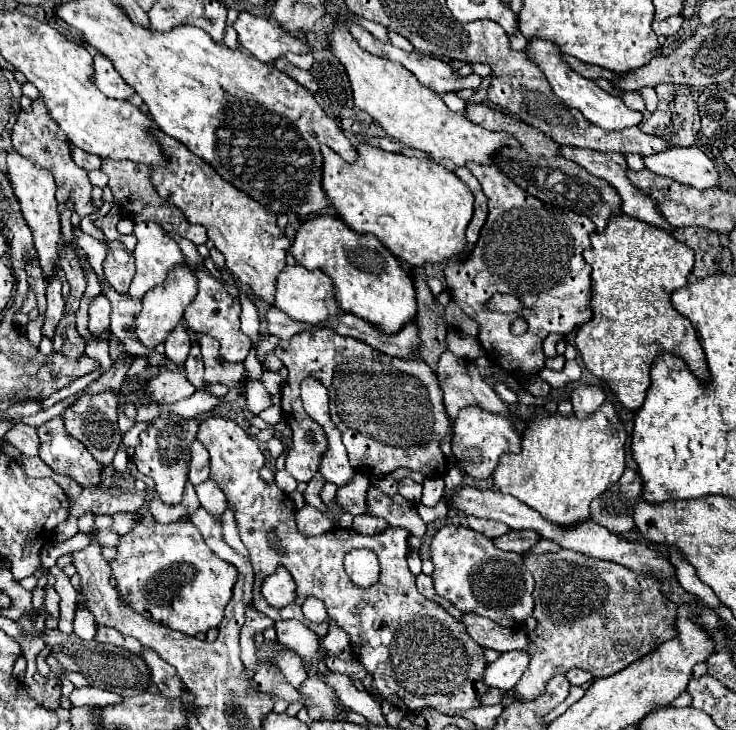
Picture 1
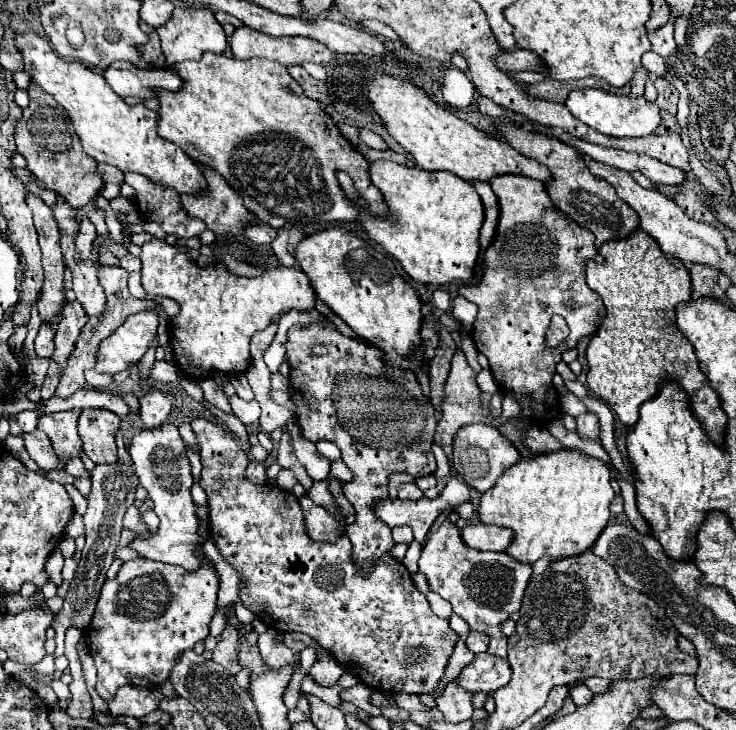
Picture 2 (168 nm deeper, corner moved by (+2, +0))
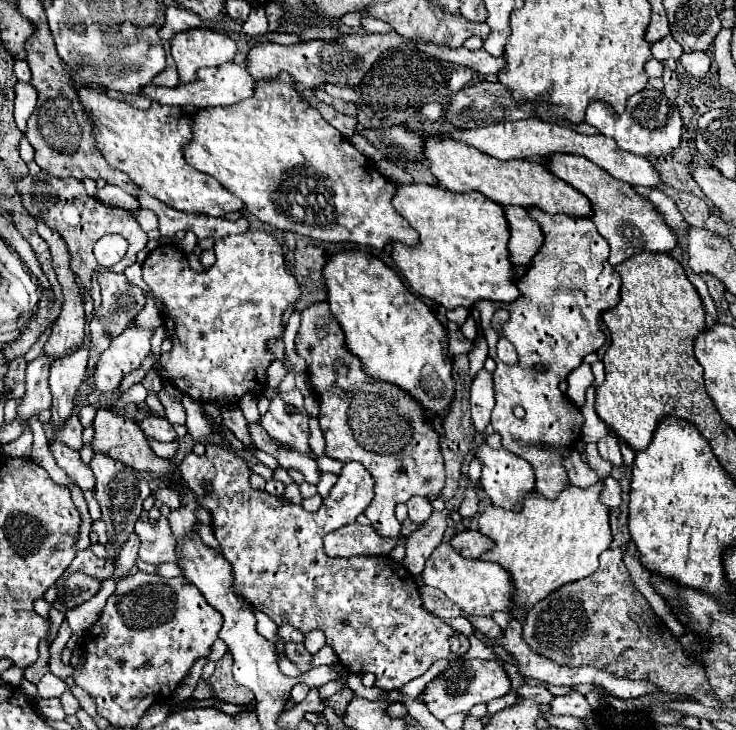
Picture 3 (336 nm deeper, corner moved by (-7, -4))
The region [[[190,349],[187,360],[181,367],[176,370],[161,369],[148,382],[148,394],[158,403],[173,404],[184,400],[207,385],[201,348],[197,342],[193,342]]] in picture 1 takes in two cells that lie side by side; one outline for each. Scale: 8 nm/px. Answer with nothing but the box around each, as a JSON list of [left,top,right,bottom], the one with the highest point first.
[[182,342,207,390],[148,367,195,404]]

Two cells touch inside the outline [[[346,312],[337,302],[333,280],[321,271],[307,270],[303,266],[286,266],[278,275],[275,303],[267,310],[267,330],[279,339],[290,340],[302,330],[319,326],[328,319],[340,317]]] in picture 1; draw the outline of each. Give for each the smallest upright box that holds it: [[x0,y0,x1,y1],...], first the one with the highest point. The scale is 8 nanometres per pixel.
[[274,266,346,326],[265,306,313,340]]

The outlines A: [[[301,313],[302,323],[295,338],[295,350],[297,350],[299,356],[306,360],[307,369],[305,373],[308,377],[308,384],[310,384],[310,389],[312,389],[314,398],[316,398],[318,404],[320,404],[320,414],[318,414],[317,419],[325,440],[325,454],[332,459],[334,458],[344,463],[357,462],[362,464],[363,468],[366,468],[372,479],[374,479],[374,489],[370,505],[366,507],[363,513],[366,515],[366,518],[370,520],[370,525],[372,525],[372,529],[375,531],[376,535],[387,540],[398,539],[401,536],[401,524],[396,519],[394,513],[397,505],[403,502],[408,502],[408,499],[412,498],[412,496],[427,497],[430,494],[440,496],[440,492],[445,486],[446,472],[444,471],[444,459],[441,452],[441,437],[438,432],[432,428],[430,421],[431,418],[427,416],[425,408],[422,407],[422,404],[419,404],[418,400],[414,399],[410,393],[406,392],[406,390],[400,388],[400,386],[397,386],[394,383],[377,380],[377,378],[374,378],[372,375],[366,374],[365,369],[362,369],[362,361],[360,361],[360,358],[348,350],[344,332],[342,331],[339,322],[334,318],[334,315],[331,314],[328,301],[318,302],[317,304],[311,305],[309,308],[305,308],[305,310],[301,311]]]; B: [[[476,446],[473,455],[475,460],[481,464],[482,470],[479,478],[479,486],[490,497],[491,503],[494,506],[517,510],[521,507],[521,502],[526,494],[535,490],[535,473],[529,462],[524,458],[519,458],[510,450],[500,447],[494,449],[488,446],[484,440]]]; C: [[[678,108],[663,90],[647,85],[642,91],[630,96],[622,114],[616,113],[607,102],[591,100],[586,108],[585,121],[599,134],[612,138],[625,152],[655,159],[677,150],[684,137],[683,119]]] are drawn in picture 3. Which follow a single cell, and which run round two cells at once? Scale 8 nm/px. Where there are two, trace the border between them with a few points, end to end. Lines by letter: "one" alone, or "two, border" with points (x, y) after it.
A: one
B: one
C: one

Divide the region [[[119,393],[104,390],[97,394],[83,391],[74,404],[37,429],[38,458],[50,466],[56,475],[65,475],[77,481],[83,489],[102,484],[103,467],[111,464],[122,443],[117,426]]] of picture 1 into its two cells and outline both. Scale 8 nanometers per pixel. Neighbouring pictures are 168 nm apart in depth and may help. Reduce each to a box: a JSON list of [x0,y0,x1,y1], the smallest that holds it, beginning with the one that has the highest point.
[[60,390,122,467],[36,416,103,489]]

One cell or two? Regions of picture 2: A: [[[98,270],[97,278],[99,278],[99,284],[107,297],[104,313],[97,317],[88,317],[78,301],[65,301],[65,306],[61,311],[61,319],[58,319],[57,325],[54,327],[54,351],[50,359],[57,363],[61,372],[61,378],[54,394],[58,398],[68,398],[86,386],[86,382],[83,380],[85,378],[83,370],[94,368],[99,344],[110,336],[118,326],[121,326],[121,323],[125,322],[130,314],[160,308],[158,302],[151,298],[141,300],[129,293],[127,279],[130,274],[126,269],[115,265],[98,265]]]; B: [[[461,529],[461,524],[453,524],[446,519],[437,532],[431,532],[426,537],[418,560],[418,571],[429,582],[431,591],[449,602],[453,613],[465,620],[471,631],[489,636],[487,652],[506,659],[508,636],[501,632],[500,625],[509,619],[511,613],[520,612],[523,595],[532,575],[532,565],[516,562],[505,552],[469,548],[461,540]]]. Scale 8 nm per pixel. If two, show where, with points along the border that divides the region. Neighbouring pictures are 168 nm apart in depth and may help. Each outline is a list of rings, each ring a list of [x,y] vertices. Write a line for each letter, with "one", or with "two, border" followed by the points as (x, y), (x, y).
A: two, border (89, 317), (81, 328), (74, 344), (74, 350), (67, 359), (66, 368), (61, 374)
B: one

